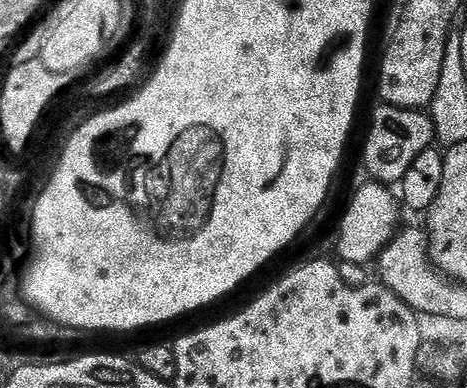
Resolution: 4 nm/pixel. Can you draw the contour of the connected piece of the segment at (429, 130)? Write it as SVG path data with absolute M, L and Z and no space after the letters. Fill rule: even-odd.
M379 105L371 115L371 128L367 131L367 140L363 143L363 163L372 180L384 185L398 184L405 177L405 169L413 165L417 153L436 142L434 125L430 114L423 111L410 111L400 107Z

